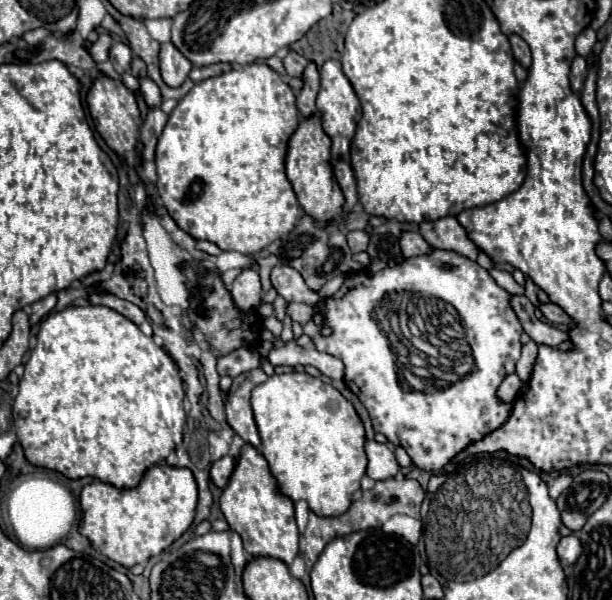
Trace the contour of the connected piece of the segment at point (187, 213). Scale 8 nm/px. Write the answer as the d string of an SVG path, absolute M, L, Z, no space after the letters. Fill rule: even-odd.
M251 63L197 83L169 115L155 149L157 193L167 213L191 237L243 255L259 253L287 235L301 213L295 191L285 175L287 141L297 123L295 93L265 63Z

